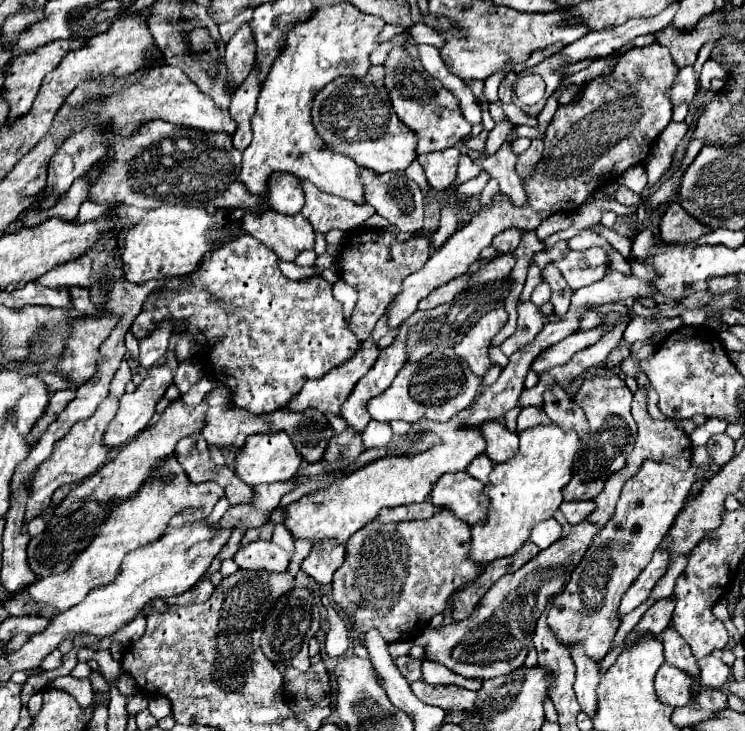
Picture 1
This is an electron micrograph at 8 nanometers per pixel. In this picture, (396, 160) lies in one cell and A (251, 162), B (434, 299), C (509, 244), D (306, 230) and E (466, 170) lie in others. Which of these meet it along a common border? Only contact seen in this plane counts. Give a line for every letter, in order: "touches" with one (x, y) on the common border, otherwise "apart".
A: touches (315, 127)
B: apart
C: apart
D: apart
E: apart

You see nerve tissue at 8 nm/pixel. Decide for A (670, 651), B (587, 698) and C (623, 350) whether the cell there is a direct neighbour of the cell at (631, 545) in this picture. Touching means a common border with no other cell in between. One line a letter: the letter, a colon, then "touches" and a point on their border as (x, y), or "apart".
A: apart
B: touches (585, 651)
C: apart

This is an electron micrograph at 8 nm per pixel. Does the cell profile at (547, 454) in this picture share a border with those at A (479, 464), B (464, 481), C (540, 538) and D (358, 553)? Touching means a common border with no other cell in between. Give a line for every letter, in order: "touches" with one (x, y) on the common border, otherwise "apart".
A: touches (489, 475)
B: touches (487, 508)
C: touches (536, 524)
D: touches (470, 549)

